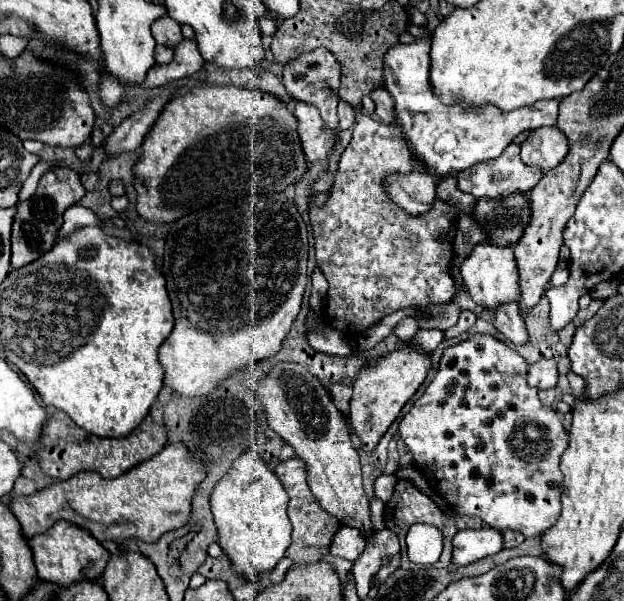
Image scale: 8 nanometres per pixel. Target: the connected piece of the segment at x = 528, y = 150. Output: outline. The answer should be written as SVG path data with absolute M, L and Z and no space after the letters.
M556 127L534 129L522 143L522 159L544 171L554 169L568 155L568 139Z

